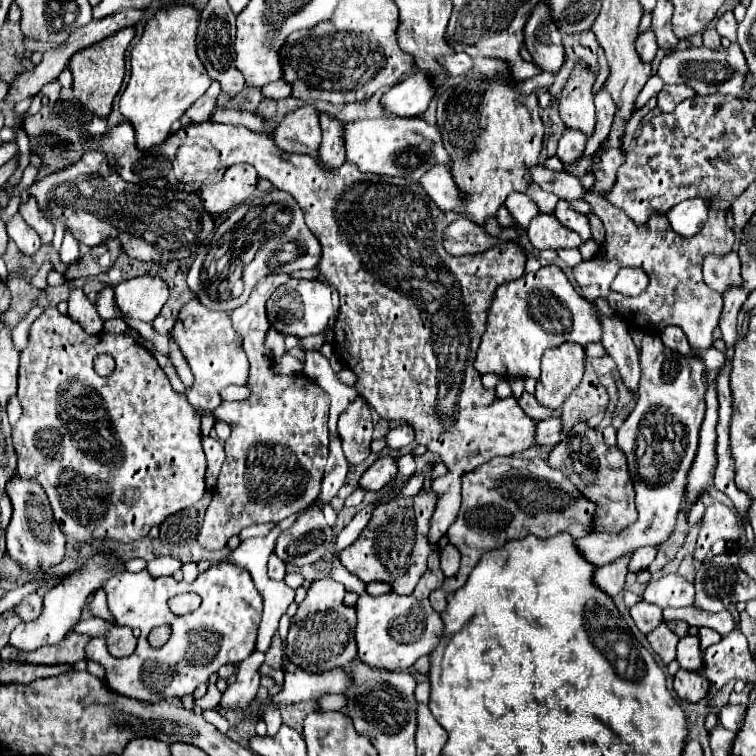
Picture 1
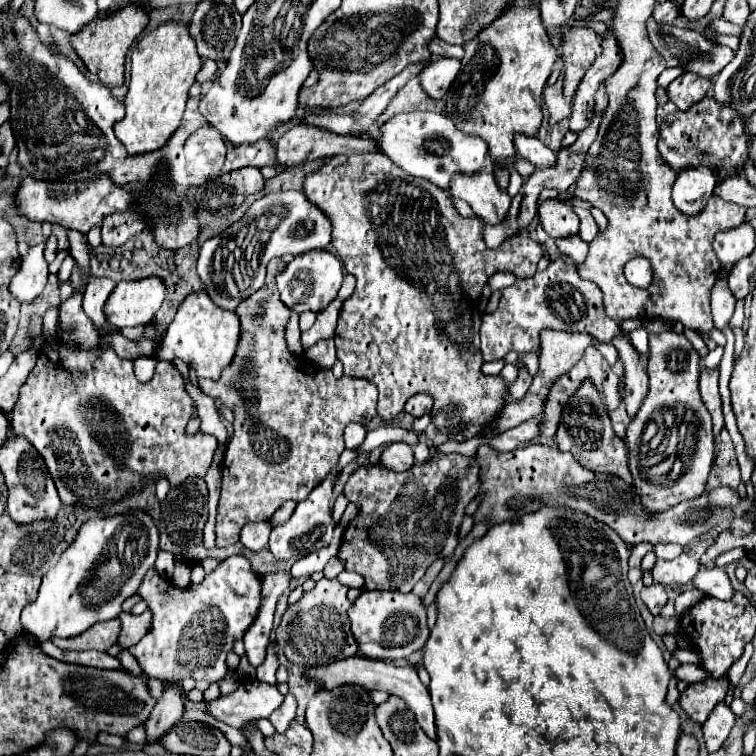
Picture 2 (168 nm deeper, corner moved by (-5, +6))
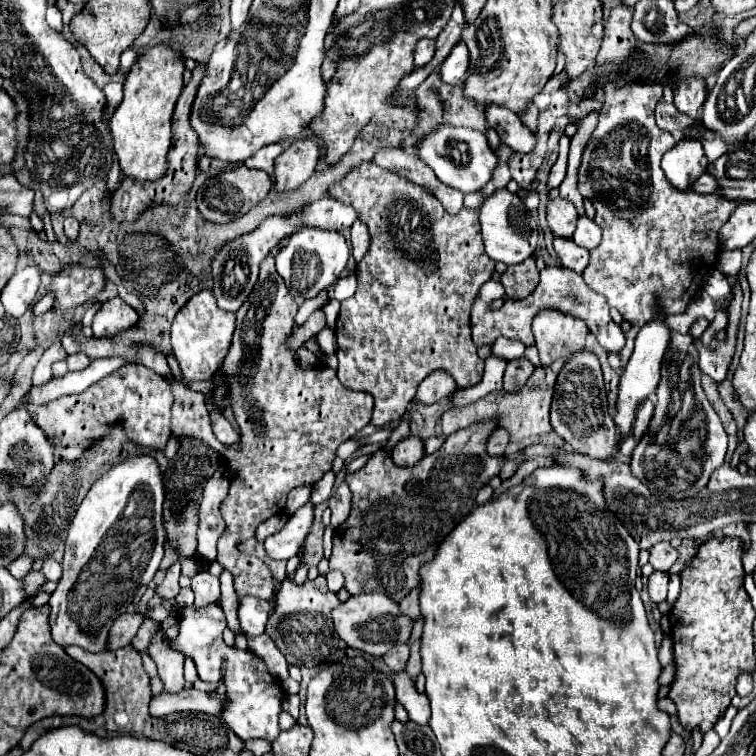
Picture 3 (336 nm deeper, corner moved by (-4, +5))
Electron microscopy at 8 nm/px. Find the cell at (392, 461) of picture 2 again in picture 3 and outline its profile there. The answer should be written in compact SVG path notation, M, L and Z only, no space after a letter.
M408 436L400 440L392 450L392 460L398 466L414 466L424 456L424 442L418 436Z

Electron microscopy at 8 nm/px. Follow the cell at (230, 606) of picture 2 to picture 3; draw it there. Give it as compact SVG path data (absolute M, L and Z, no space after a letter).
M210 604L204 610L184 608L180 614L180 634L176 640L172 640L172 646L180 650L184 656L192 656L198 668L198 677L208 684L224 684L224 706L220 718L230 726L230 730L242 740L254 740L262 738L272 742L280 734L278 716L282 712L282 700L284 692L280 688L280 680L276 680L268 668L266 662L256 656L250 650L238 650L230 648L222 640L222 632L226 628L226 616L220 606Z

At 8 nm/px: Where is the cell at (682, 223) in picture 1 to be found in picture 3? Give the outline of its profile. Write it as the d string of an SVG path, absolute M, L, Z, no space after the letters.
M680 138L674 148L662 156L662 170L670 184L678 190L688 190L690 184L706 172L708 160L702 150L702 142L694 138Z

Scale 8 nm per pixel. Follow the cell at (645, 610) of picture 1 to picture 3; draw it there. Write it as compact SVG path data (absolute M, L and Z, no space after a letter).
M654 572L650 578L648 578L648 592L650 592L650 598L652 602L664 602L666 600L666 592L668 592L668 574L662 574L662 572Z

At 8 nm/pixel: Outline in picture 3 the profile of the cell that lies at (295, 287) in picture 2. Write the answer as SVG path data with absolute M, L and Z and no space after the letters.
M308 226L292 234L288 238L288 244L280 248L276 256L276 268L292 294L296 290L302 290L304 298L314 298L320 290L330 288L336 282L336 278L340 276L340 272L344 270L348 262L348 254L350 254L350 248L342 232L318 230L318 228Z

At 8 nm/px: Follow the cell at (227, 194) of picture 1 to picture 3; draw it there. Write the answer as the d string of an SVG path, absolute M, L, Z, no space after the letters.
M244 164L236 166L236 168L228 168L224 172L218 172L214 176L210 176L198 190L196 202L198 202L198 210L202 212L202 216L214 224L226 224L232 222L240 216L244 216L248 210L252 210L260 200L264 200L268 196L272 188L272 178L262 172L262 170L250 170Z

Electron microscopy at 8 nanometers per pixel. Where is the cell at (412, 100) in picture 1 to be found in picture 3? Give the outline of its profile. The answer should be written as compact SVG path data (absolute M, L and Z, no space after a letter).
M458 42L450 56L444 60L442 68L440 68L440 76L444 82L448 84L456 84L460 80L464 80L464 74L468 70L468 64L466 64L466 58L468 58L470 52L466 52L466 44L464 42Z

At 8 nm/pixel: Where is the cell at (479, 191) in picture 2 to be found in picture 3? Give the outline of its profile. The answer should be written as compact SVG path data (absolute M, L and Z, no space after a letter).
M506 188L496 190L490 198L484 200L484 204L480 208L480 224L484 230L484 234L482 234L484 246L492 260L512 266L512 264L524 262L526 258L530 258L536 252L540 230L538 230L538 226L534 226L532 216L526 210L526 206L522 204L518 194L512 194Z

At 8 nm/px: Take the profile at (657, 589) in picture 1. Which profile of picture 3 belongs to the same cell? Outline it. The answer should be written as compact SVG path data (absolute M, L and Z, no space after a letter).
M658 542L656 546L652 546L650 550L650 564L656 568L656 570L662 570L662 572L668 572L670 566L676 562L678 558L678 552L670 546L670 542Z

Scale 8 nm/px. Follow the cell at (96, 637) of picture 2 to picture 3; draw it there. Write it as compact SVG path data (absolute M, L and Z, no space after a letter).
M122 614L116 618L116 622L110 628L110 638L108 638L108 646L110 650L118 650L118 646L126 646L130 644L130 640L136 636L140 624L144 622L142 614Z

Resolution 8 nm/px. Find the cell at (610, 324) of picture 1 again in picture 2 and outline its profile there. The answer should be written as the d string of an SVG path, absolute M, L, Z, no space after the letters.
M621 333L619 337L613 337L611 345L619 353L619 361L625 367L625 395L623 403L627 407L627 413L633 417L643 403L647 395L647 373L645 365L641 363L641 355L633 349L631 337L627 333Z

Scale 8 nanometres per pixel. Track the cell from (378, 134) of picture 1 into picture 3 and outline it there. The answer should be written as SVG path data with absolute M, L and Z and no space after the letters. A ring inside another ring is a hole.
M440 126L436 128L436 132L432 132L428 138L424 138L418 144L418 154L420 154L420 160L426 162L434 170L440 182L444 182L446 186L458 188L462 194L472 194L472 192L482 190L490 182L492 172L498 164L498 158L488 146L486 136L470 128ZM462 144L466 146L466 150L460 150Z

